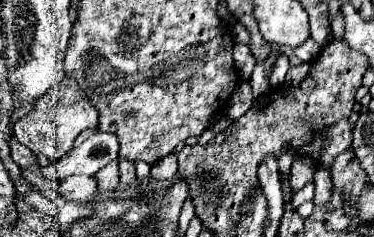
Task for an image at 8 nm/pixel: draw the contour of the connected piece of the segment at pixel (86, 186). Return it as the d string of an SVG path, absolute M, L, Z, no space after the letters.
M68 176L60 180L60 194L66 200L88 202L96 194L96 180L92 176Z

